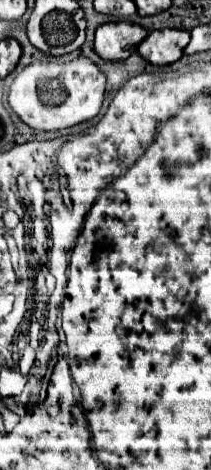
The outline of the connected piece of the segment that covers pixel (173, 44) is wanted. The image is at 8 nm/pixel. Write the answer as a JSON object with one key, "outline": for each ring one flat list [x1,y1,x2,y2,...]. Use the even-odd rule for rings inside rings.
{"outline":[[161,29,151,31,147,39,137,47,139,55,153,65,169,65,181,59,191,35,183,29]]}

